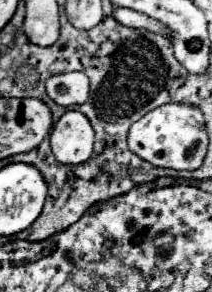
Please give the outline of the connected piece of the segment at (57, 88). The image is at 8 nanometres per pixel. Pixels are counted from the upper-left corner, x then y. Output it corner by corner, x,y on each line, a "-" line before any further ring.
81,71
51,75
45,81
45,91
61,107
83,105
89,97
89,77

